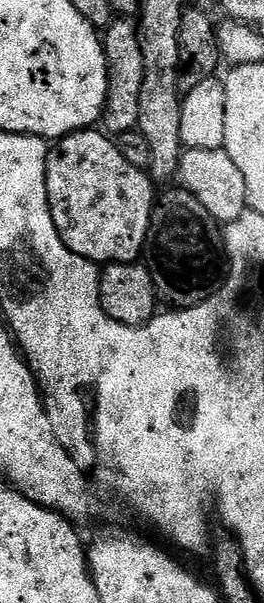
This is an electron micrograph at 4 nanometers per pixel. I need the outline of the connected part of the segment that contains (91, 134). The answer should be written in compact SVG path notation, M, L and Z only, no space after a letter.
M91 127L57 138L46 155L46 186L52 223L73 253L102 267L129 265L143 256L156 185L147 170L132 167L120 155L105 132Z

